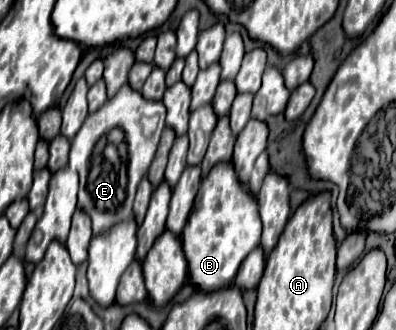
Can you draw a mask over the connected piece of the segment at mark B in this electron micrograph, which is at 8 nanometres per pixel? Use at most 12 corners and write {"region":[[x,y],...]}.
{"region":[[231,163],[201,181],[181,245],[205,293],[261,241]]}

